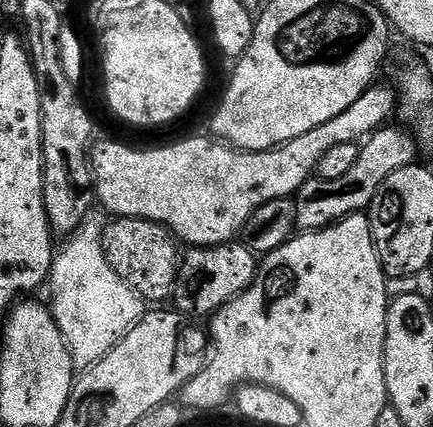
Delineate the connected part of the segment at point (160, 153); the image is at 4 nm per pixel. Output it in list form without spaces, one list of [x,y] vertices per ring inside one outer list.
[[[381,83],[366,89],[348,111],[340,111],[336,119],[328,119],[320,127],[300,135],[287,145],[276,149],[253,153],[247,149],[235,149],[221,140],[210,137],[190,137],[187,141],[178,141],[175,145],[162,145],[159,149],[133,149],[130,145],[121,145],[118,141],[99,140],[93,146],[90,164],[94,170],[94,191],[99,206],[103,205],[115,218],[135,217],[145,221],[155,221],[165,225],[179,242],[200,249],[213,249],[215,246],[229,245],[237,233],[245,230],[248,219],[266,203],[285,197],[293,198],[305,181],[317,174],[320,159],[332,147],[340,143],[361,143],[387,124],[386,121],[396,113],[396,93],[393,88],[385,89]]]

